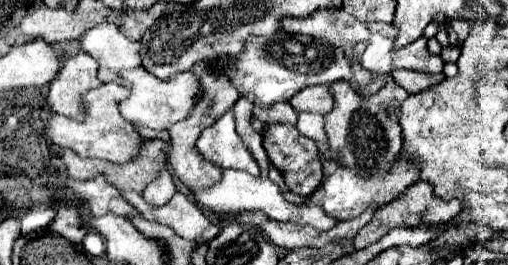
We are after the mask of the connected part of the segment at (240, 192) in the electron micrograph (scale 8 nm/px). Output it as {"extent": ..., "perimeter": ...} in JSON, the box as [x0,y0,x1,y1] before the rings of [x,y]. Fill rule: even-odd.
{"extent":[190,169,336,231],"perimeter":[[[226,169],[226,171],[222,171],[222,177],[220,177],[220,181],[216,185],[190,189],[190,193],[192,193],[192,197],[196,199],[198,205],[202,205],[204,209],[208,209],[212,213],[240,215],[240,213],[248,213],[248,211],[262,211],[272,221],[290,221],[290,223],[298,223],[298,225],[312,225],[318,231],[326,231],[326,229],[332,229],[336,225],[336,219],[328,217],[322,211],[322,207],[318,207],[314,203],[292,205],[292,203],[284,201],[282,193],[280,193],[280,187],[274,181],[252,177],[250,173],[244,173],[244,171]]]}

